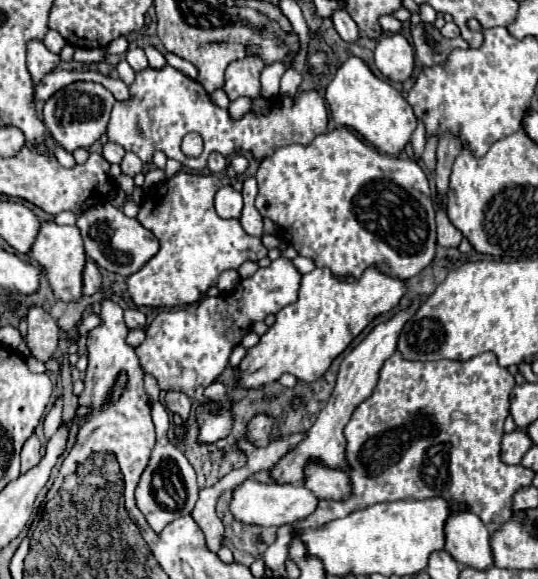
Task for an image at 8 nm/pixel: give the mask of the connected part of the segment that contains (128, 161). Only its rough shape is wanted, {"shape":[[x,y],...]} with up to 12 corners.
{"shape":[[127,152],[121,162],[121,170],[135,176],[143,170],[143,162],[135,152]]}

